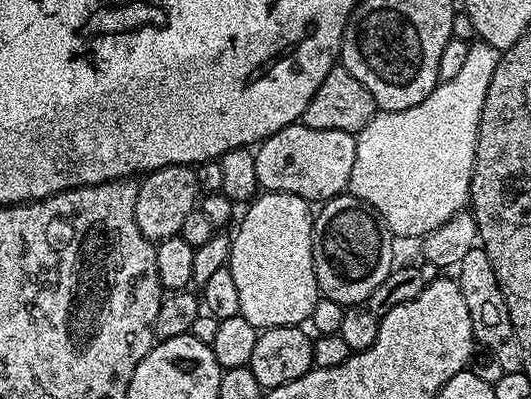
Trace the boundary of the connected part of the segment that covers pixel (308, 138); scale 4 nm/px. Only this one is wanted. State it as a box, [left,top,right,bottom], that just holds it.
[253,123,356,203]

